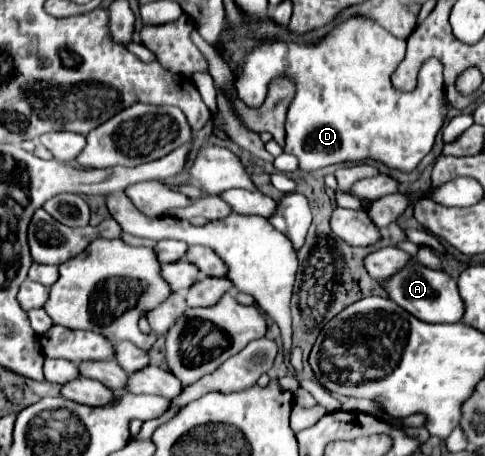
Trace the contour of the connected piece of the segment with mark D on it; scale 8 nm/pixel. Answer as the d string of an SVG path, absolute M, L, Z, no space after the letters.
M352 16L348 22L334 28L322 42L304 46L292 42L264 42L246 56L244 74L238 78L238 98L256 108L264 102L268 82L280 74L288 74L296 82L296 98L292 100L286 116L286 137L284 152L300 160L300 170L312 172L330 164L340 162L360 162L360 160L342 160L342 158L366 158L384 162L390 168L410 172L418 162L432 150L434 138L444 124L450 104L446 104L444 82L442 82L442 64L436 58L430 58L425 66L426 73L419 73L416 88L412 92L396 90L390 82L392 68L406 54L406 40L400 40L386 32L370 18Z

